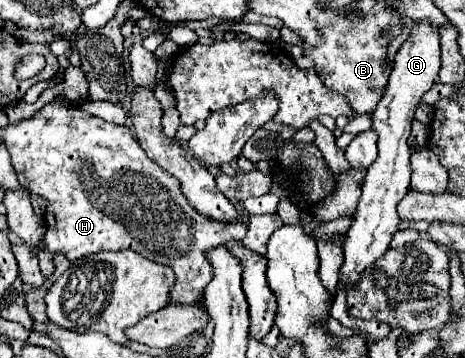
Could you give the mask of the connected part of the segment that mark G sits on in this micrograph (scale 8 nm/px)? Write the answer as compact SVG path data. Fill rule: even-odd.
M415 20L409 38L401 44L401 48L395 54L393 72L389 76L385 96L381 98L377 110L371 114L373 130L379 136L379 156L373 162L373 166L367 170L363 182L363 196L357 206L355 222L347 232L347 240L343 246L345 262L341 266L339 280L345 282L347 286L351 282L357 282L365 266L373 264L377 258L381 258L381 254L385 254L393 234L399 230L401 218L397 214L397 204L403 198L403 194L409 190L409 182L411 182L411 164L409 164L411 152L407 138L411 132L413 114L421 104L425 92L437 82L439 68L441 68L439 28L429 20Z

